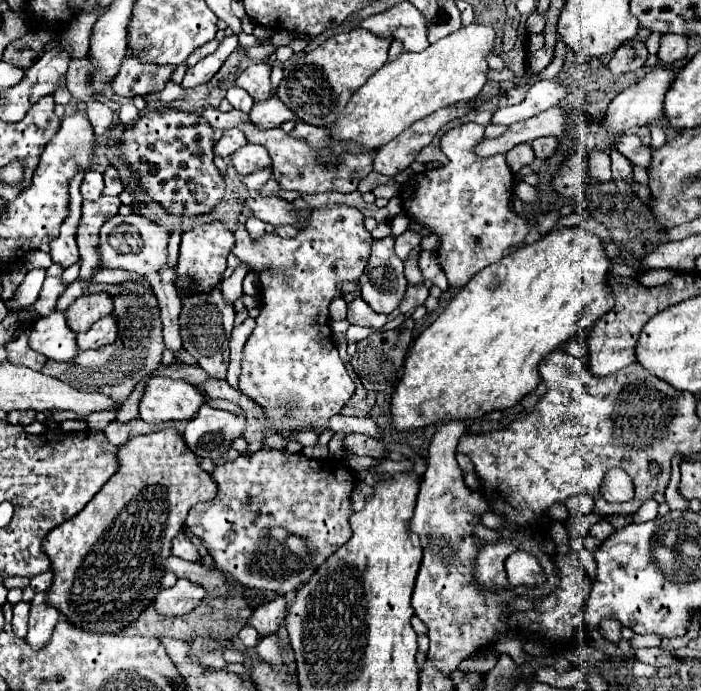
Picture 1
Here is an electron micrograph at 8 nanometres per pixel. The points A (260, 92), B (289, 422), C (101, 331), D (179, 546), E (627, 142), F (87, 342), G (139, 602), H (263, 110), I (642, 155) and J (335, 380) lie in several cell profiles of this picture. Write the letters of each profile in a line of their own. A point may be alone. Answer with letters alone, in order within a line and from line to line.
A
B J
C F
D
E I
G
H

